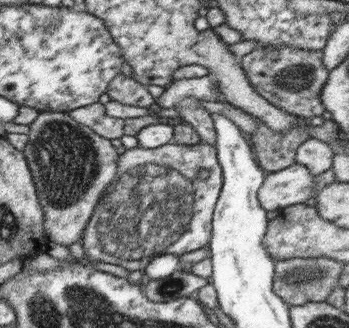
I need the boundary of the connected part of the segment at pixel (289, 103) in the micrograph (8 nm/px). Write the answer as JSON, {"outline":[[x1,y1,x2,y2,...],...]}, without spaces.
{"outline":[[285,45,279,49,259,47,241,57,239,63,254,91,274,107,304,118,319,117,325,113,320,98,330,71,323,64,322,51,293,49]]}

